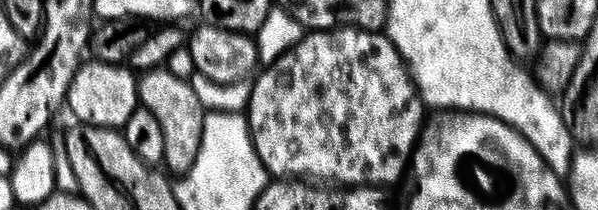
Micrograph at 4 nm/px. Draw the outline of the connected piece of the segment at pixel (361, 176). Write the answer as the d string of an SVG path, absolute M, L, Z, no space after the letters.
M336 28L333 30L314 30L309 34L303 35L294 47L289 48L287 52L278 57L273 64L263 67L263 72L257 73L258 81L254 84L254 89L250 92L250 112L248 111L248 119L250 122L250 140L254 143L260 162L265 166L267 173L274 178L309 178L314 182L333 182L338 186L387 186L386 184L394 184L402 176L402 171L407 171L408 161L412 156L412 149L415 147L416 141L419 139L418 127L421 126L422 120L418 116L410 116L409 108L413 106L414 100L416 104L416 96L412 88L412 77L408 71L407 65L404 63L402 56L399 54L397 48L394 47L393 42L390 41L389 36L383 34L378 30L363 30L361 28Z

